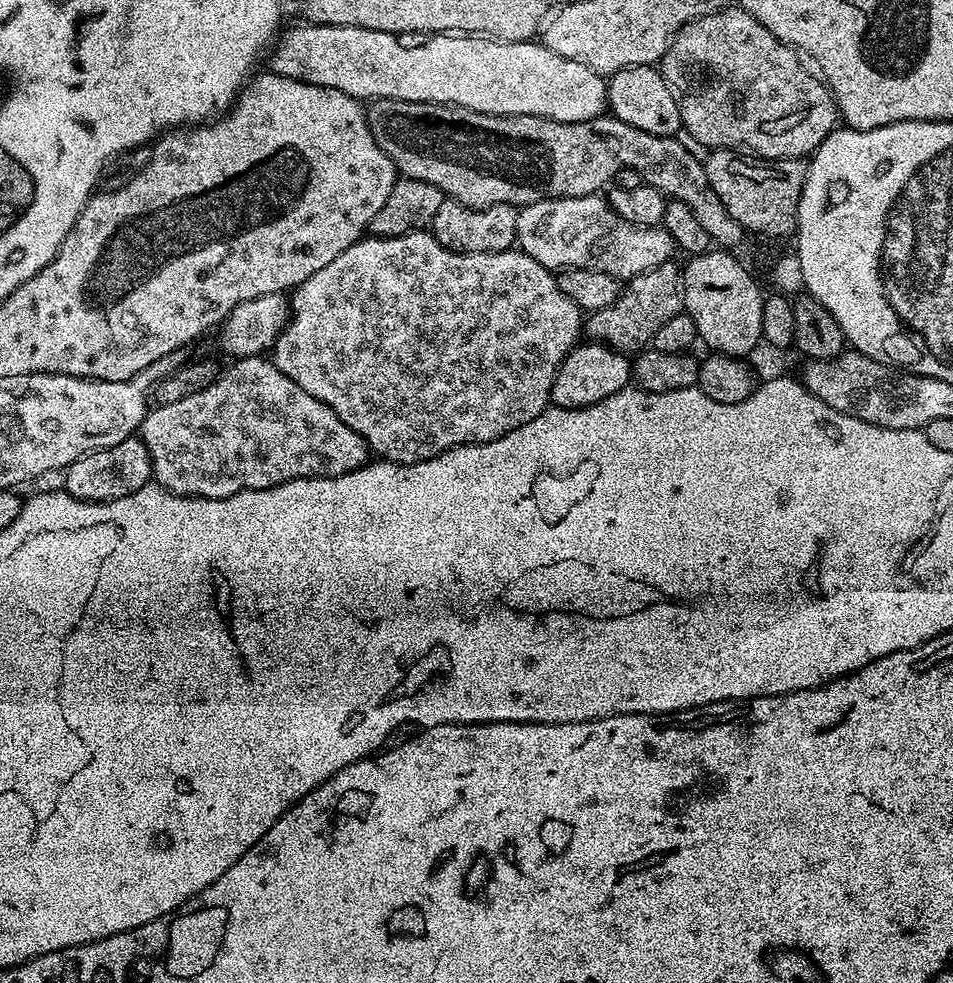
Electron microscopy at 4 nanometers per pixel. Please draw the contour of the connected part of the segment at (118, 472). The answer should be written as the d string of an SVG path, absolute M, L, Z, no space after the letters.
M139 438L123 440L118 446L106 446L93 452L87 452L73 464L63 469L63 491L79 500L117 500L126 498L126 494L134 494L134 490L142 490L152 480L152 463L144 441Z

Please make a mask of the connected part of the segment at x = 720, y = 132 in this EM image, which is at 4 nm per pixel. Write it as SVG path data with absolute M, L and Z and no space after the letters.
M729 6L723 8L721 12L711 12L709 16L700 16L696 20L691 20L674 37L672 45L666 50L666 54L663 60L660 61L658 68L663 73L669 87L678 93L683 131L685 133L688 131L704 147L704 150L730 148L738 152L758 156L761 160L787 160L789 158L811 157L812 153L816 151L816 147L831 134L838 124L835 98L828 91L823 79L817 78L815 75L812 77L804 69L803 62L805 63L797 49L790 44L781 44L777 36L770 34L770 30L766 30L766 26L762 26L762 22L755 20L751 14L745 12L739 6Z

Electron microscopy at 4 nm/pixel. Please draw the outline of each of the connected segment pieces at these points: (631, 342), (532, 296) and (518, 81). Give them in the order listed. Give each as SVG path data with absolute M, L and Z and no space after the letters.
M669 262L667 264L659 264L657 268L652 268L649 272L644 272L641 276L633 276L627 281L626 287L621 291L620 296L616 301L613 302L610 306L606 306L602 310L591 313L586 320L586 336L589 341L598 343L598 344L607 344L608 347L616 349L617 352L622 352L625 354L636 354L641 350L647 349L652 343L654 334L658 334L658 326L662 326L666 322L670 322L670 318L681 315L682 312L682 272L679 267L675 268L675 263Z
M431 231L411 232L405 236L369 235L351 244L330 266L322 266L318 274L306 278L290 296L290 319L280 331L280 337L270 349L273 364L286 374L306 394L318 398L350 430L354 430L380 460L389 460L391 464L413 464L434 458L448 448L459 444L485 444L497 440L502 434L538 418L549 407L552 387L560 363L582 336L582 309L566 294L562 294L560 281L546 267L534 258L519 250L506 252L451 252L432 236Z
M301 23L301 28L281 31L271 49L267 67L278 76L294 78L314 86L342 90L355 100L401 100L427 104L457 104L491 116L541 116L547 120L586 122L605 115L608 105L608 85L605 77L594 70L554 54L540 42L505 44L487 36L471 34L432 34L421 44L403 44L391 32L366 30L358 26Z

